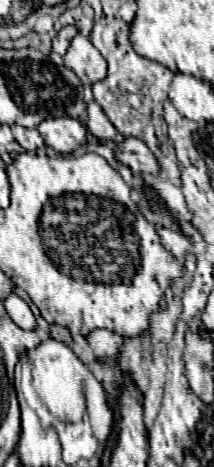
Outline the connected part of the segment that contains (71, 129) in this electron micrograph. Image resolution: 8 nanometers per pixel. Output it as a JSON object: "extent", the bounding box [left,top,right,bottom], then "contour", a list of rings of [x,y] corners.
{"extent":[38,116,86,154],"contour":[[[62,116],[62,118],[46,118],[38,126],[44,142],[60,154],[74,152],[78,146],[86,144],[86,126],[78,118]]]}

